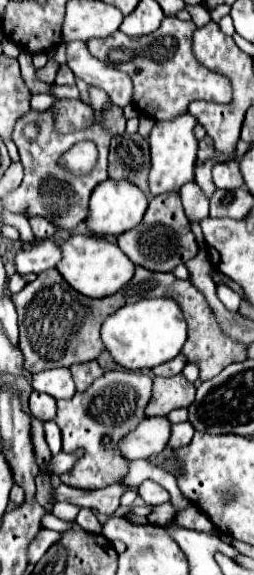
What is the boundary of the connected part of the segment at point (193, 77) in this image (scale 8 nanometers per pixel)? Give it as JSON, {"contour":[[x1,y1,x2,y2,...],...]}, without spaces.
{"contour":[[166,17,158,31,144,37,128,37,122,31,112,33,104,39,90,39,88,51,100,61,126,71,134,81,134,105,138,111,152,119,174,119,184,113,188,105,196,99,230,103,232,101,232,83,226,77,220,77,216,71,208,71,202,63,196,63,192,55,192,33,196,25,192,21,180,21,176,17]]}

